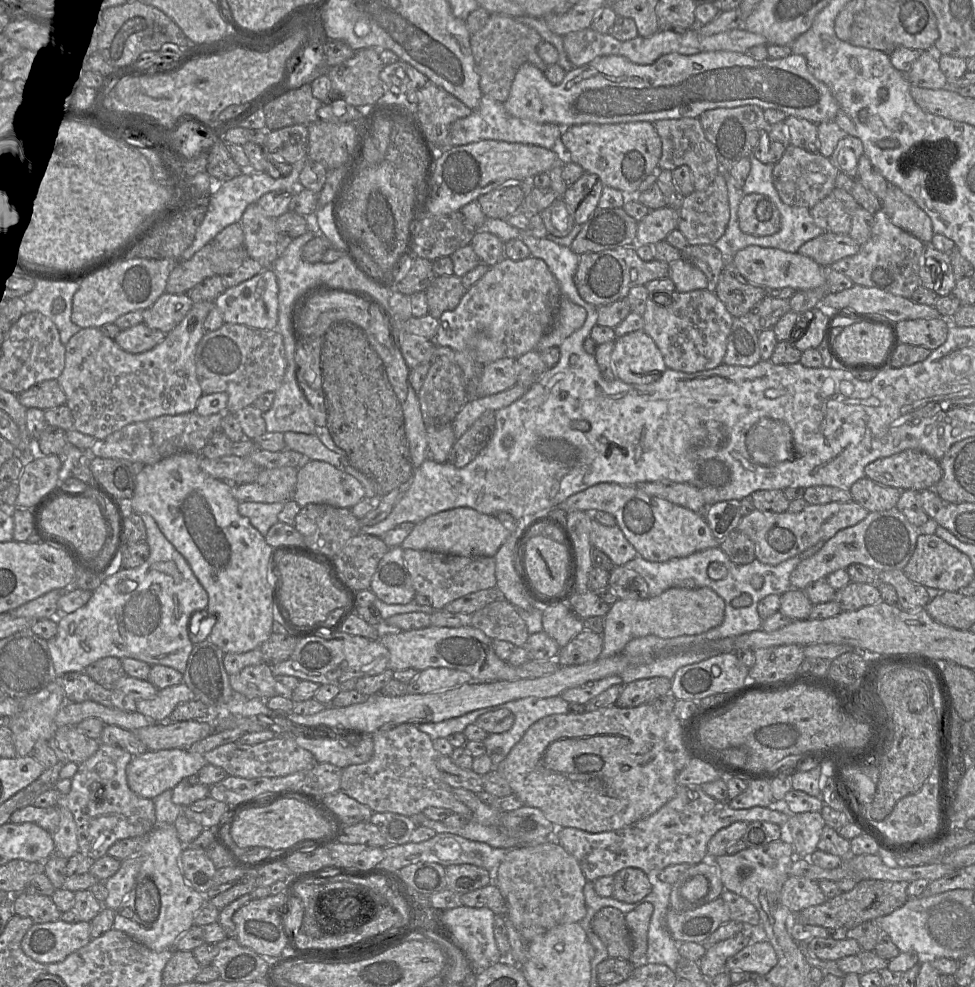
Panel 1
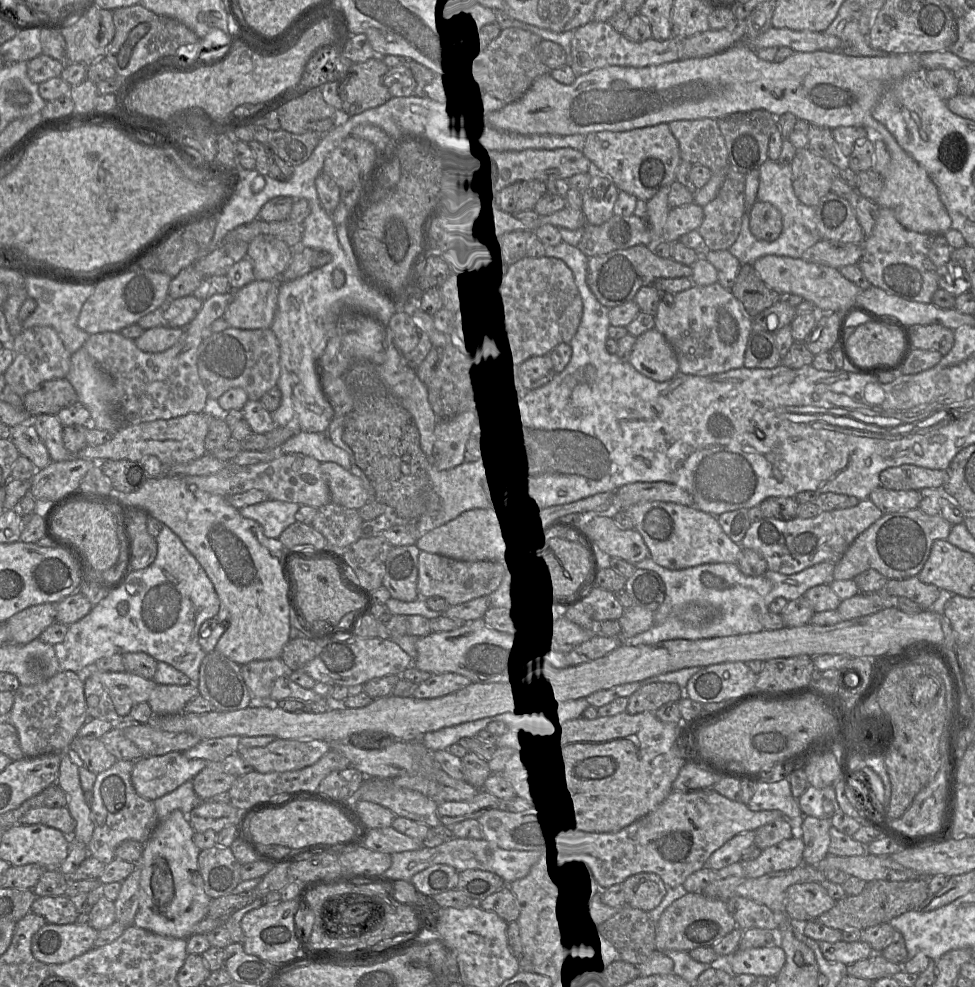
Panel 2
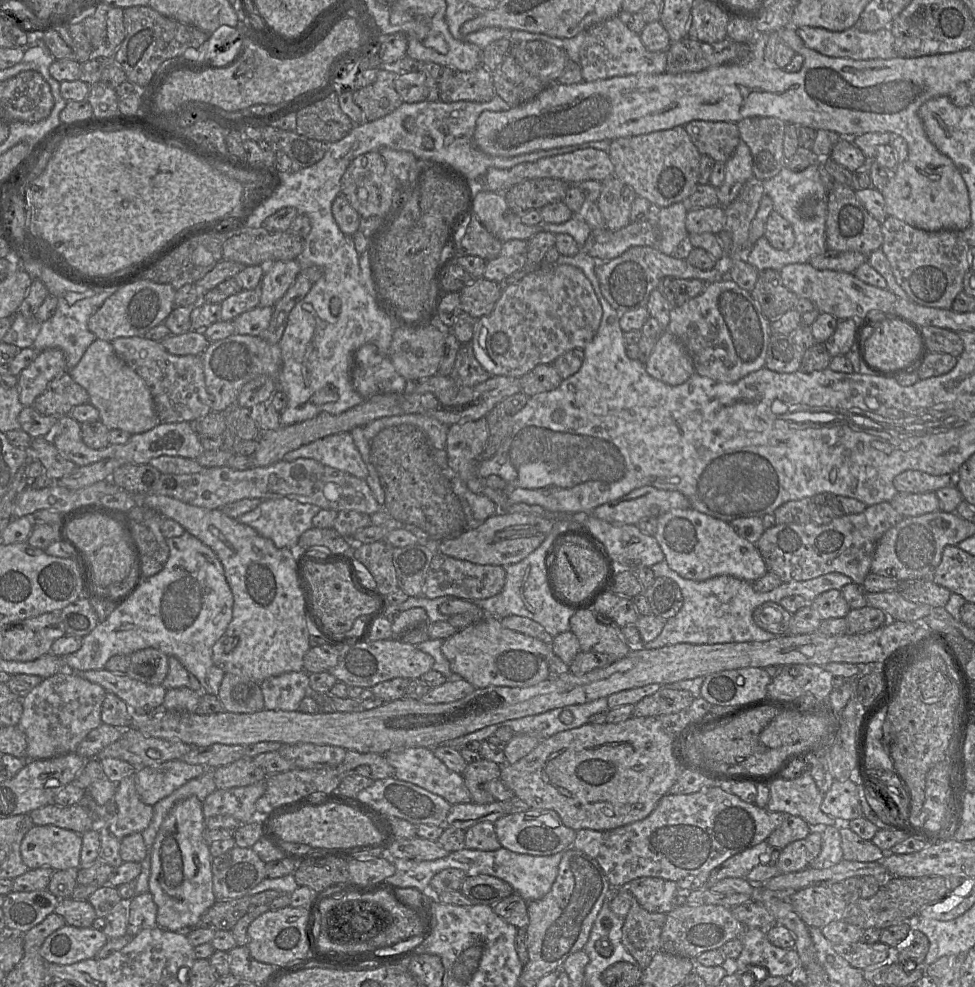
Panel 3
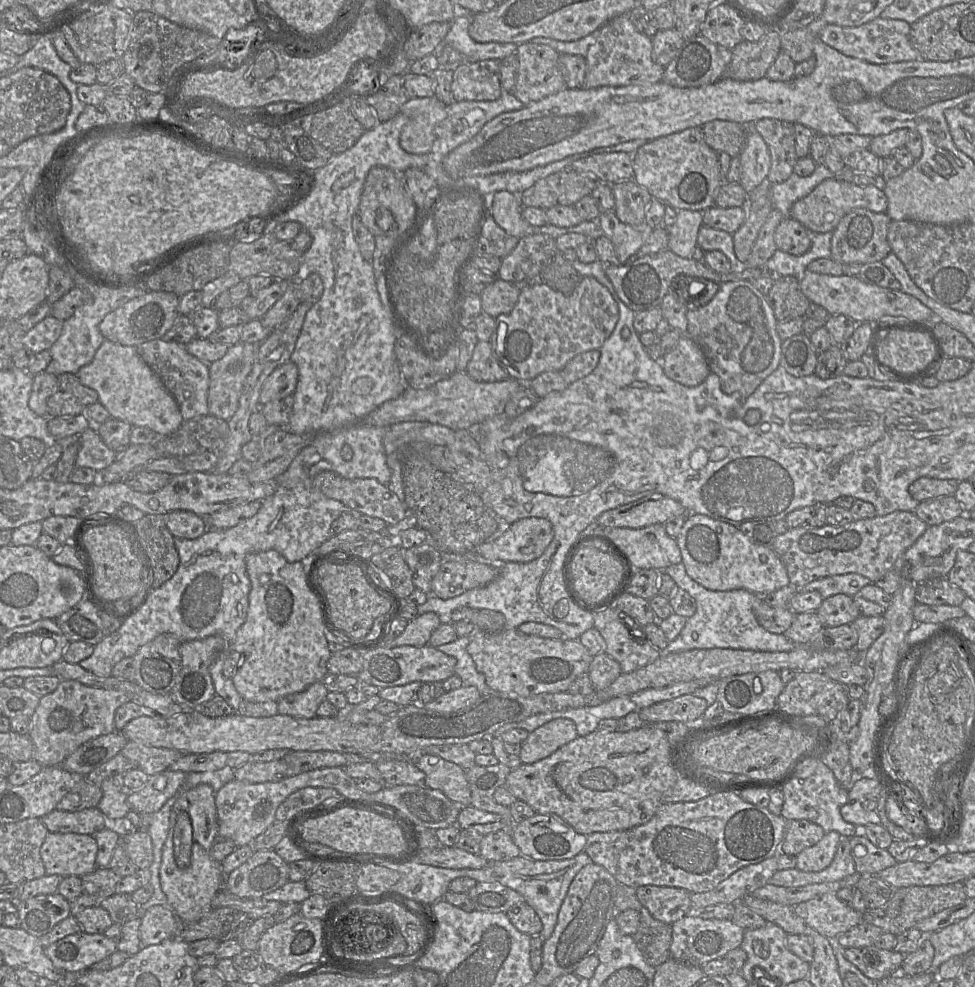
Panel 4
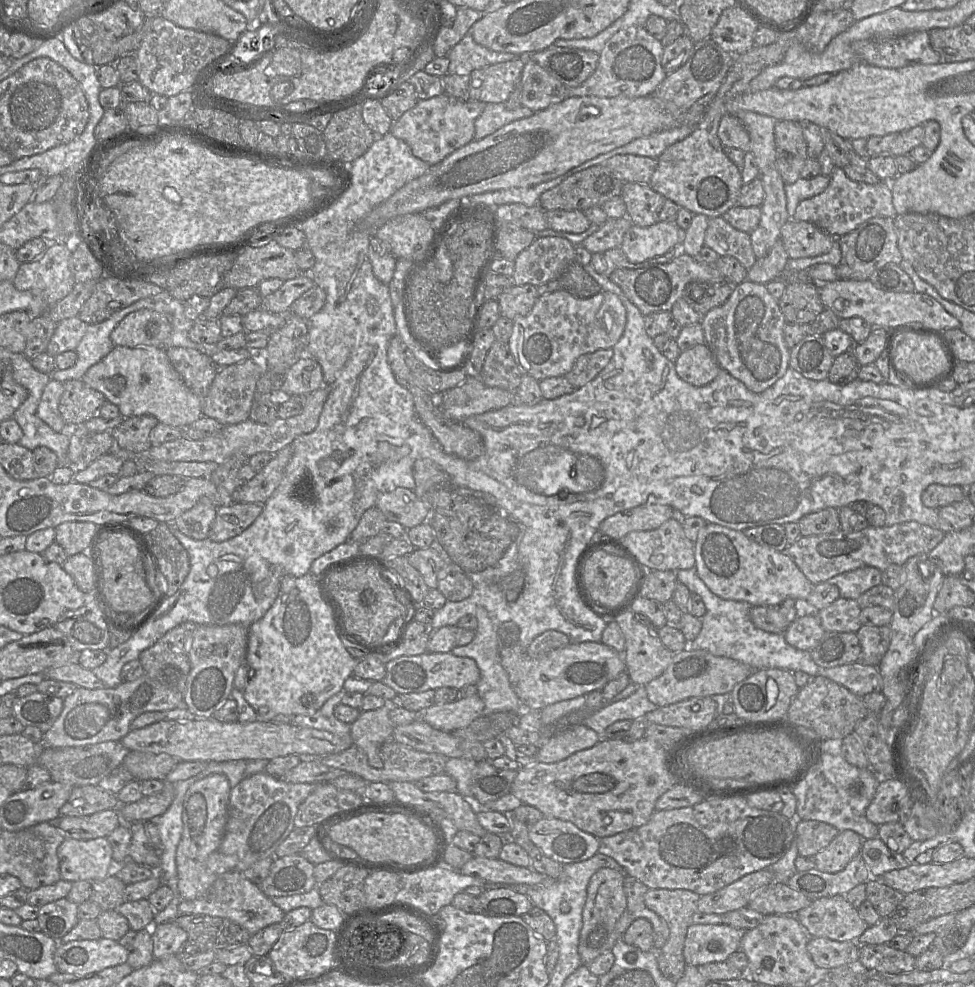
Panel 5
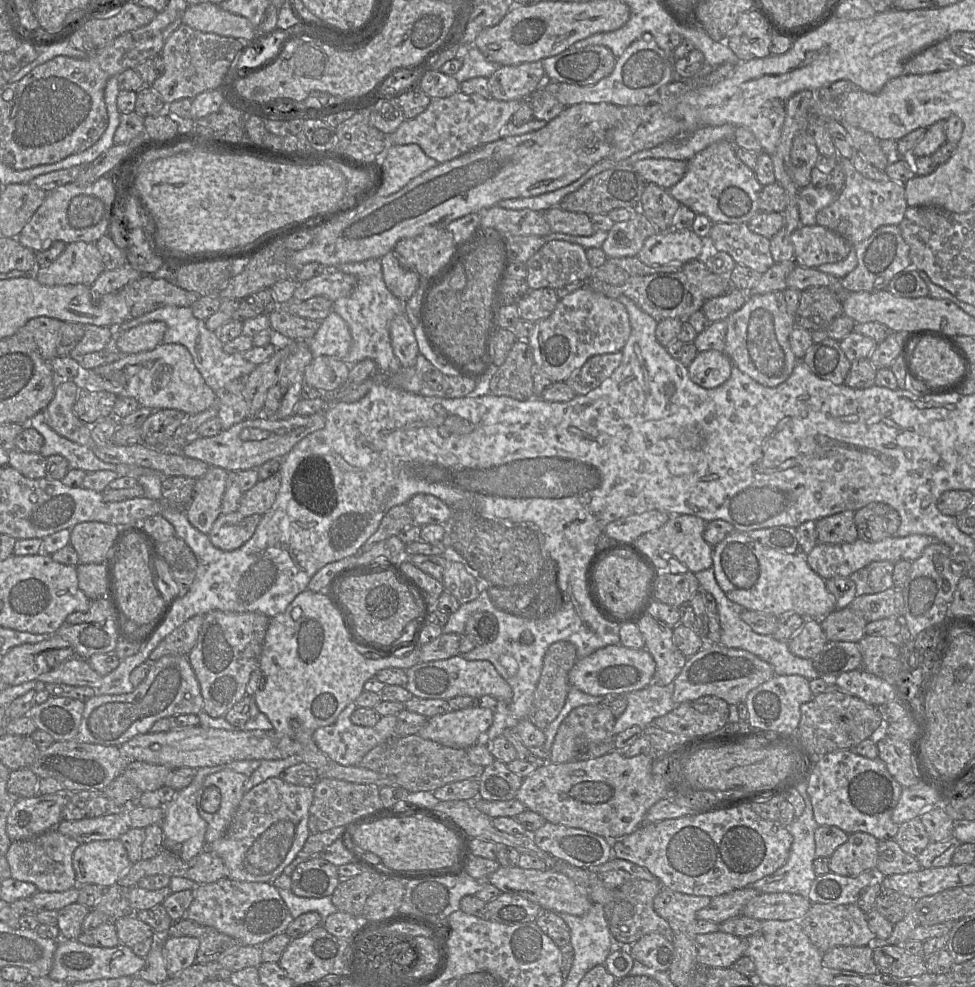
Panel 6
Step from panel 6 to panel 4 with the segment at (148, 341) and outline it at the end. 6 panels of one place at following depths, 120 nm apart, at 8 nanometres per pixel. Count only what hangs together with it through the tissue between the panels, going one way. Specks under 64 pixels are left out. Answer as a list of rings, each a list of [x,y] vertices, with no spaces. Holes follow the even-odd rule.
[[[147,290],[143,295],[108,313],[99,324],[99,330],[105,339],[125,346],[136,347],[151,340],[162,339],[180,315],[179,298],[171,292]]]

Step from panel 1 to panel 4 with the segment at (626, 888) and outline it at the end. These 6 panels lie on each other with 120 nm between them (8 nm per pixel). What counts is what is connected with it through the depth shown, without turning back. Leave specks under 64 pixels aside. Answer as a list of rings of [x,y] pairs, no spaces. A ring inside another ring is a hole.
[[[643,885],[636,888],[636,894],[653,917],[669,925],[685,916],[692,906],[691,893],[679,887]]]

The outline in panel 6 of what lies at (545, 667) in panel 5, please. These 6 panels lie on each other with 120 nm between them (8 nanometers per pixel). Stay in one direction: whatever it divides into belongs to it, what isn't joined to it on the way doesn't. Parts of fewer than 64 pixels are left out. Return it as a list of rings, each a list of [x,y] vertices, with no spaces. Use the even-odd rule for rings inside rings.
[[[608,645],[578,659],[569,672],[569,684],[586,694],[609,698],[647,687],[653,682],[655,669],[655,661],[647,650]]]

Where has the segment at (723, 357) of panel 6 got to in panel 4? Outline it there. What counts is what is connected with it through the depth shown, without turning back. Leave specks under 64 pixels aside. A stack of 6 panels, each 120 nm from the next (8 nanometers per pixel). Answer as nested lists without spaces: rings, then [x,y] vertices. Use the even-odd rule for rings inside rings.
[[[687,335],[681,336],[676,347],[665,353],[660,363],[667,377],[688,387],[701,384],[711,373],[702,349]]]

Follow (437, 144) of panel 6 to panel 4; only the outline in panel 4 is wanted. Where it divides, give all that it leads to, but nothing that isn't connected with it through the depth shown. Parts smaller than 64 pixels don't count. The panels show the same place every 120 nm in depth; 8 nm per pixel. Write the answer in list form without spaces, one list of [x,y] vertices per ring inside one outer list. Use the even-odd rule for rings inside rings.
[[[435,96],[410,98],[400,109],[408,117],[399,144],[411,154],[428,154],[435,141],[435,127],[446,118],[446,105]]]

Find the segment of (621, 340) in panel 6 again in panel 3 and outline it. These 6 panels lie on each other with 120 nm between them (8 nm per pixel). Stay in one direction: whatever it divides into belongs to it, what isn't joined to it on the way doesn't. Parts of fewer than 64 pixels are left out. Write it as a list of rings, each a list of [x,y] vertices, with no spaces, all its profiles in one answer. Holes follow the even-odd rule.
[[[556,264],[551,269],[537,269],[518,282],[503,285],[493,311],[477,319],[470,344],[478,362],[491,375],[520,378],[539,364],[552,364],[569,350],[584,349],[595,337],[602,316],[602,306],[583,271],[572,265]]]

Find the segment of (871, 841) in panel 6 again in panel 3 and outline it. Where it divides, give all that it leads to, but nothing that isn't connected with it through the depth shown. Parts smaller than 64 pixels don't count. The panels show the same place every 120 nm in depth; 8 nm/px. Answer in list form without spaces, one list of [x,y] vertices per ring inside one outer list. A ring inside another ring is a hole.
[[[810,832],[806,838],[794,841],[782,848],[775,866],[782,873],[803,870],[819,855],[821,847],[821,833]]]

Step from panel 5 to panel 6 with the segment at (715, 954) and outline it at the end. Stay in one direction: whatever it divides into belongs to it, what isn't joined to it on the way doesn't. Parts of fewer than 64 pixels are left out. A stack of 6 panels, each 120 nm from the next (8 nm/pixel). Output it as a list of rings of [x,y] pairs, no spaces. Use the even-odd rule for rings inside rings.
[[[720,930],[694,937],[699,966],[731,967],[746,950],[746,939]]]

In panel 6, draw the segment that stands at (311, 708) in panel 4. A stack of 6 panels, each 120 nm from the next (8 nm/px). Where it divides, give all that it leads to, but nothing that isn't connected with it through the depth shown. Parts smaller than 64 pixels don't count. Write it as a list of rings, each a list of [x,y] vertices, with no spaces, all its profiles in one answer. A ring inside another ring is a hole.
[[[351,703],[339,715],[338,719],[331,725],[318,728],[312,737],[321,751],[335,761],[344,766],[357,766],[362,758],[374,747],[383,743],[381,736],[373,727],[356,725],[351,721],[351,714],[357,705]]]

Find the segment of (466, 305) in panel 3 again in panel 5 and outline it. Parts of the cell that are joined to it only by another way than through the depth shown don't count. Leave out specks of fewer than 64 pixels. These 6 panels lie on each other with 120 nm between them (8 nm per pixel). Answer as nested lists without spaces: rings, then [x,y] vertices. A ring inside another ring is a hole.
[[[535,285],[510,287],[497,298],[501,317],[513,320],[528,315],[540,296]]]

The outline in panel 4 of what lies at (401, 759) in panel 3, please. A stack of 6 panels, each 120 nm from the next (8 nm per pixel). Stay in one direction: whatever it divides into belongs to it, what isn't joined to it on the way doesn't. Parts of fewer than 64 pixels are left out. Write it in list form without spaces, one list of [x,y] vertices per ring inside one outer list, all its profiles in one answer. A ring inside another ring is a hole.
[[[432,754],[419,755],[414,765],[424,772],[426,787],[441,791],[462,807],[471,805],[466,770],[462,767]]]

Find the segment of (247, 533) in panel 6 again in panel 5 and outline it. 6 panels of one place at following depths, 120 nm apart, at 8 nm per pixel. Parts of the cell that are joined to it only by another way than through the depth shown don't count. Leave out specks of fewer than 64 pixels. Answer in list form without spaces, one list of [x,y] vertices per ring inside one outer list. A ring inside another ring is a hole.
[[[233,502],[217,508],[209,539],[224,542],[244,532],[263,511],[262,503]]]

